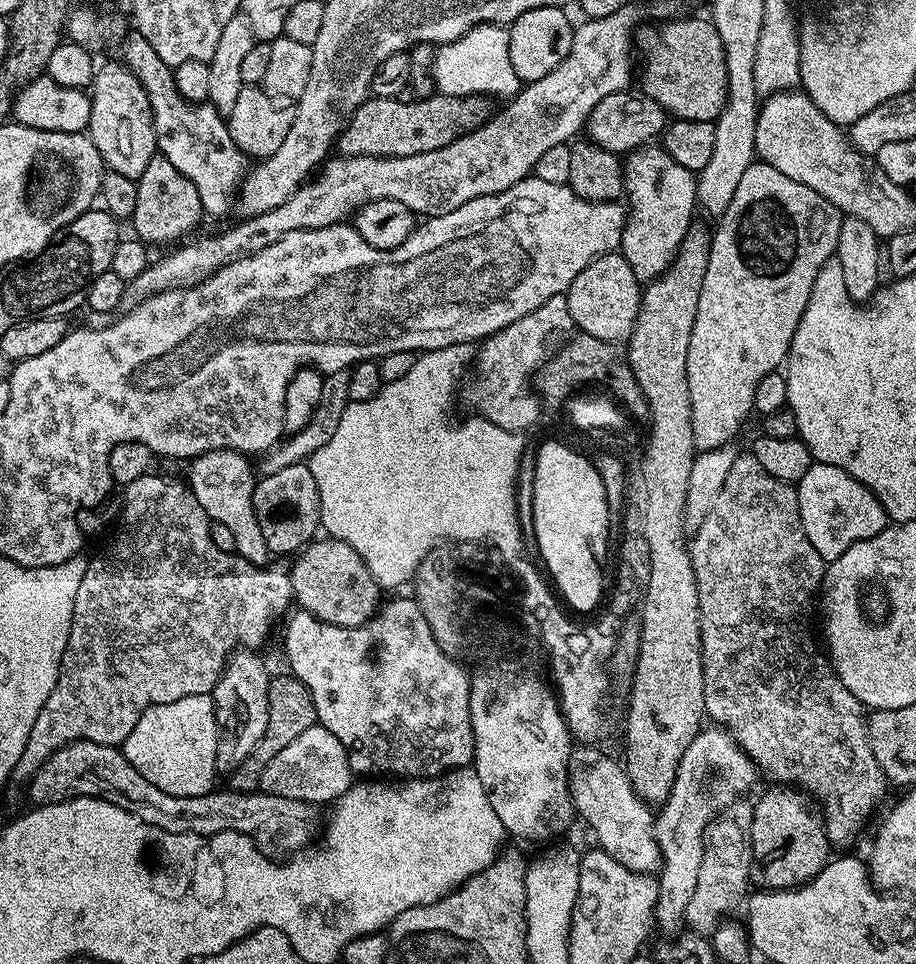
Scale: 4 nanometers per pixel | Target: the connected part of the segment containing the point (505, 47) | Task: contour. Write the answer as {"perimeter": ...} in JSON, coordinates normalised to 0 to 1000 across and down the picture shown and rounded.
{"perimeter":[[[524,25],[514,29],[504,39],[475,51],[476,63],[472,66],[472,79],[476,82],[475,94],[483,100],[550,100],[558,102],[568,94],[570,85],[557,68],[557,39],[555,29],[545,25]]]}

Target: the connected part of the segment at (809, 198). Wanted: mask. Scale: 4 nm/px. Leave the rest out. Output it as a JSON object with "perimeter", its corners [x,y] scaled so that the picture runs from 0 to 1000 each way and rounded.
{"perimeter":[[[823,168],[817,173],[814,180],[810,180],[810,186],[806,188],[806,197],[801,197],[801,205],[797,205],[797,214],[781,229],[782,242],[778,240],[775,245],[777,254],[771,276],[771,288],[766,288],[766,305],[762,305],[762,326],[758,326],[758,342],[753,346],[753,363],[749,367],[749,392],[753,400],[753,429],[761,470],[779,467],[803,456],[802,452],[807,450],[812,435],[819,429],[822,430],[821,418],[823,405],[828,405],[828,396],[832,396],[838,386],[848,385],[859,374],[867,342],[871,342],[871,334],[880,322],[880,313],[884,313],[893,280],[897,280],[901,272],[912,267],[918,229],[918,220],[902,205],[897,205],[893,197],[884,197],[884,193],[867,189],[867,185],[858,185],[858,180],[854,180],[854,176],[845,176],[845,172]]]}

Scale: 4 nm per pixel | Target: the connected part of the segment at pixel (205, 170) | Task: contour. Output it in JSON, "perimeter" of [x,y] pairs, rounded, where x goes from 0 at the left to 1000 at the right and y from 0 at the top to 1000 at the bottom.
{"perimeter":[[[144,35],[136,44],[133,64],[155,85],[159,102],[164,102],[174,161],[212,189],[212,197],[216,197],[216,205],[228,225],[247,223],[255,216],[255,204],[273,174],[272,163],[251,143],[248,123],[233,108],[203,103],[192,88],[191,74],[168,56],[168,48],[152,35]]]}

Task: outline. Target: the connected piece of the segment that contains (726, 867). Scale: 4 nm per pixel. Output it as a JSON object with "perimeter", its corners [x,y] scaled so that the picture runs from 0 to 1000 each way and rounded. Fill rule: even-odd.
{"perimeter":[[[807,828],[795,835],[769,863],[766,896],[762,902],[762,913],[753,932],[753,940],[749,940],[747,949],[750,962],[757,967],[776,969],[798,947],[795,945],[808,933],[809,937],[818,924],[819,910],[823,904],[821,834],[813,830]]]}

